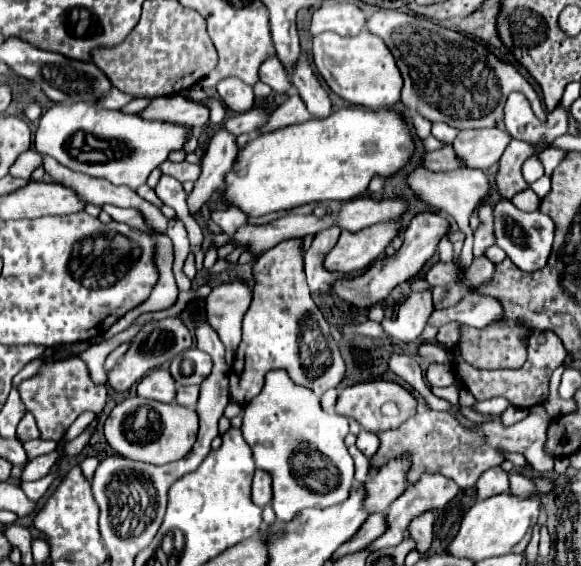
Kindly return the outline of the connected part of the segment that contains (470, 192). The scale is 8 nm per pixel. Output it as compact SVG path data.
M416 168L408 174L408 184L410 188L424 200L428 202L434 210L440 210L446 216L452 216L460 228L460 232L466 234L466 240L462 247L457 267L466 271L473 259L473 240L474 230L470 228L470 216L484 204L490 200L492 196L492 182L486 178L486 174L482 170L472 170L472 168L462 168L462 170L454 170L454 172L430 172L426 168Z

